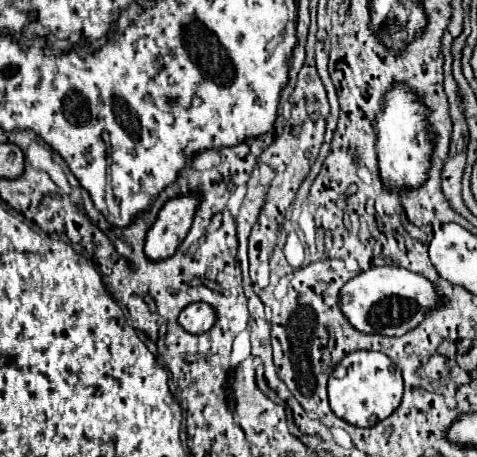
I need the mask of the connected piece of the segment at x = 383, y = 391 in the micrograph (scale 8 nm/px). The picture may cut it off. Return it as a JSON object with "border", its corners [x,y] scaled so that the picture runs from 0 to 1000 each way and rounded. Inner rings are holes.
{"border":[[[784,766],[738,770],[713,796],[725,805],[725,823],[704,827],[692,818],[688,827],[688,875],[709,915],[755,937],[776,937],[813,915],[839,888],[843,818],[809,775]]]}

